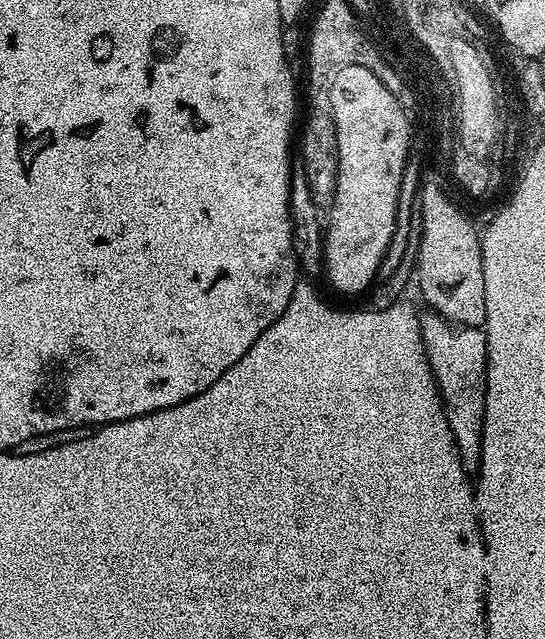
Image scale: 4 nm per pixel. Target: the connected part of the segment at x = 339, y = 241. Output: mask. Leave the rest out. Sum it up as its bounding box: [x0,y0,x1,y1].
[325,69,406,292]

